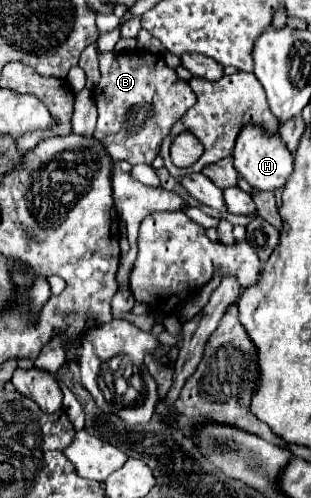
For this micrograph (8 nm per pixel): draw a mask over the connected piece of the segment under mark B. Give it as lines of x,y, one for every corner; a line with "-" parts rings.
150,51
130,53
98,53
102,79
94,89
98,107
98,123
94,137
106,145
114,161
128,161
130,165
152,165
160,151
162,139
170,133
172,125
196,103
190,85
170,69
160,55

